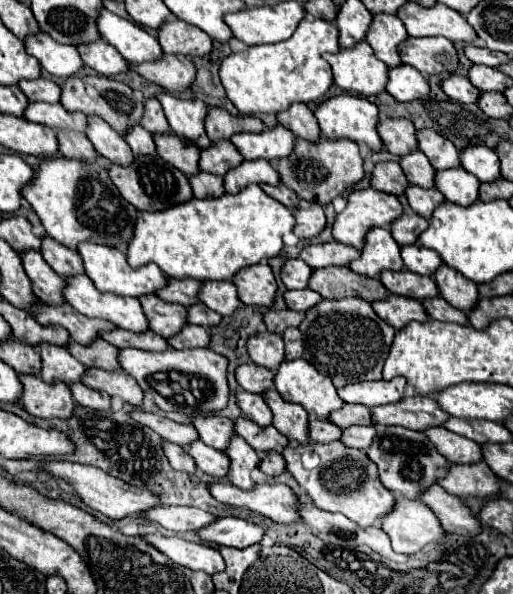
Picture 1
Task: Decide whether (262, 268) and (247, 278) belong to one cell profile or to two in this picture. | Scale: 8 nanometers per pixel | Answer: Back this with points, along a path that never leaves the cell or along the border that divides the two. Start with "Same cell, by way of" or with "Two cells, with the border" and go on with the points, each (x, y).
Same cell, by way of (249, 272)

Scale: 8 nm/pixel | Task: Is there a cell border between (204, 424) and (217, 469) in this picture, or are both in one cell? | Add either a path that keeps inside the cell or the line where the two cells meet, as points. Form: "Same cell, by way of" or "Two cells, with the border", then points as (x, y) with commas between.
Two cells, with the border (199, 438), (200, 441), (203, 441), (207, 446), (213, 447), (218, 451), (224, 452)

